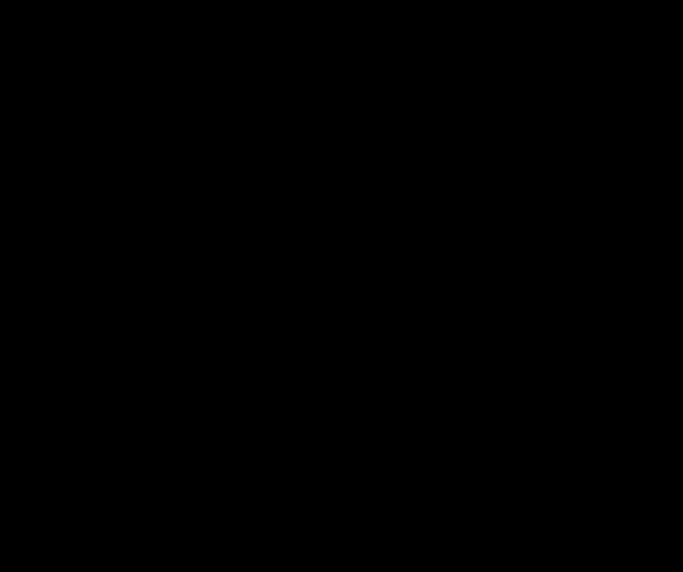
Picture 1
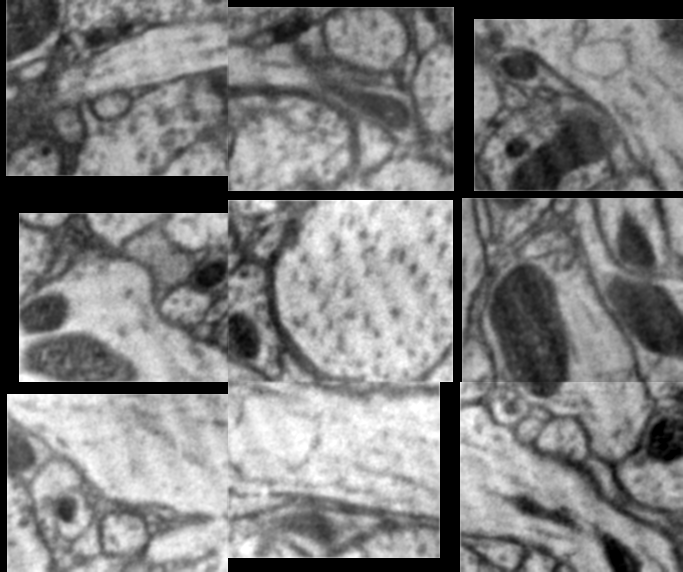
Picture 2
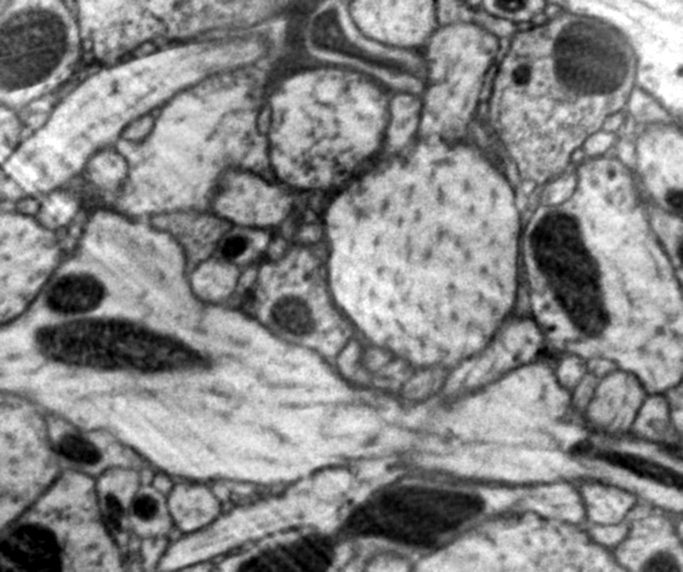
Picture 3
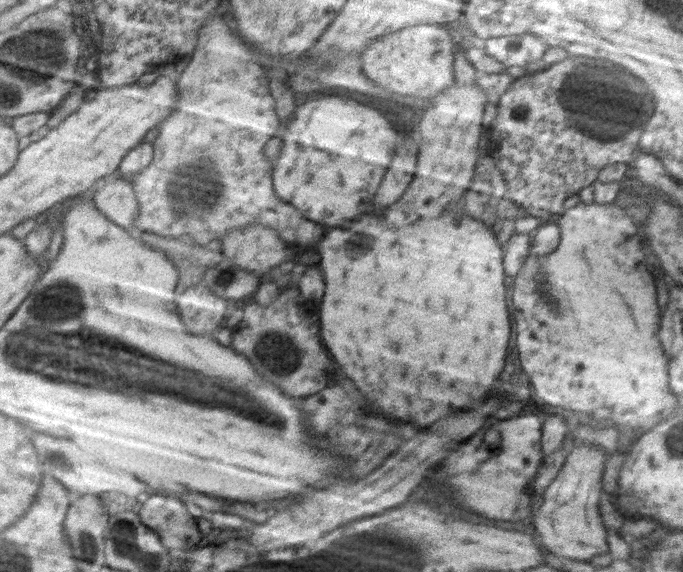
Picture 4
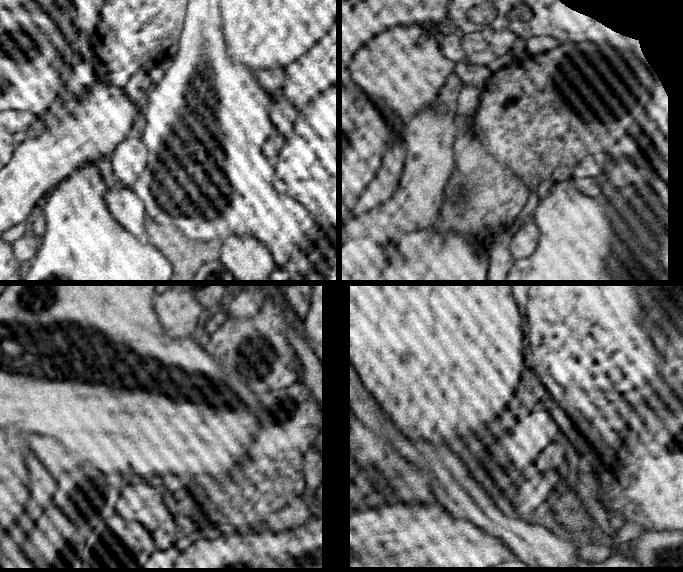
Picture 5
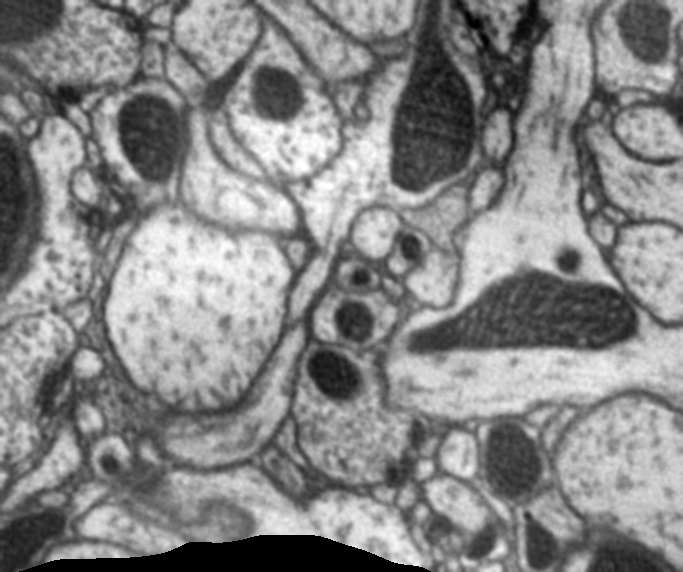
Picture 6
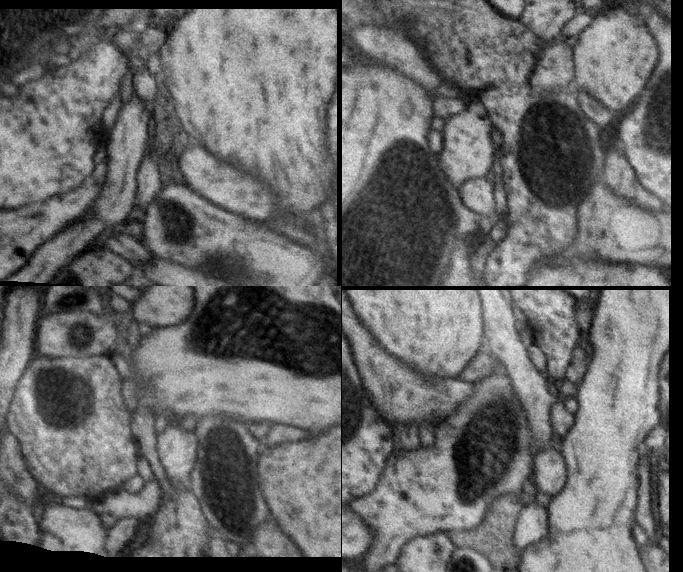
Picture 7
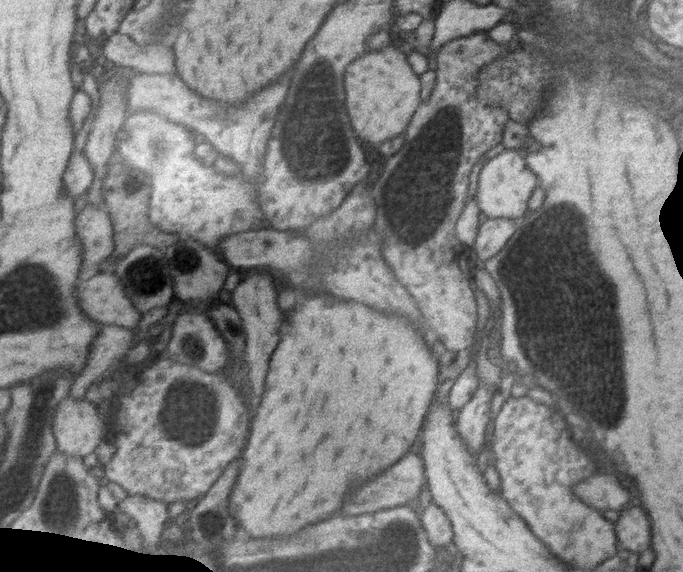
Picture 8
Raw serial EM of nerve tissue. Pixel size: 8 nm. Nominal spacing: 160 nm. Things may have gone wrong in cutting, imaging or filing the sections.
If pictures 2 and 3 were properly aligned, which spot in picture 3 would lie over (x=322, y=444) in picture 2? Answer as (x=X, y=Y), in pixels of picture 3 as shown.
(x=405, y=427)

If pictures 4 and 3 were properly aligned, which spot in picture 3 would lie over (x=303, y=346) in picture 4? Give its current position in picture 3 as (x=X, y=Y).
(x=317, y=315)

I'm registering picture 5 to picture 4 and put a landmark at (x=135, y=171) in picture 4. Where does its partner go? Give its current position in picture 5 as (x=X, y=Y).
(x=129, y=164)

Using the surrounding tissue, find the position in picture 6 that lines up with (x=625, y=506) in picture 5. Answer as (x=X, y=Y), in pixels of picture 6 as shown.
(x=0, y=442)

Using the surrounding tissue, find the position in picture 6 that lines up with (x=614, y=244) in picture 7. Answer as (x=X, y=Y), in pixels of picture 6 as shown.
(x=217, y=225)

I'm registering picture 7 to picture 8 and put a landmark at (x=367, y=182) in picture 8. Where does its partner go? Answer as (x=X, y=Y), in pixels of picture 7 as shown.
(x=609, y=159)

